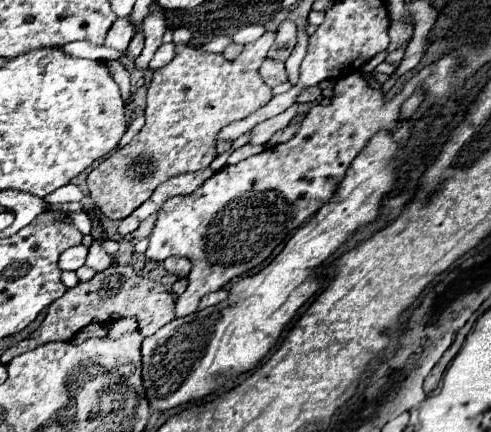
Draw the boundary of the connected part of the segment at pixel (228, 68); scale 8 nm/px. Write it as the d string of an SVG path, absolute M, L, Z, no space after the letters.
M264 32L256 42L246 44L244 52L234 60L198 52L188 44L176 44L176 58L156 70L150 82L146 124L142 130L128 146L112 152L88 174L88 188L96 208L112 220L124 220L142 206L164 180L208 168L216 158L218 132L270 102L272 90L258 70L274 38L274 32Z

